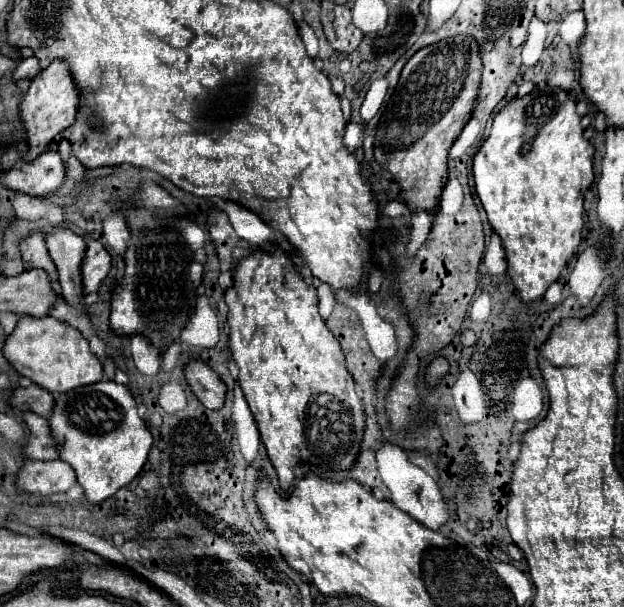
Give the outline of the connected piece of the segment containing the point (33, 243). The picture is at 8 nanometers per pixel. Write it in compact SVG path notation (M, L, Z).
M34 230L28 238L24 238L20 242L20 254L22 254L22 264L24 264L24 270L30 270L30 268L40 268L44 270L48 276L50 276L50 282L56 282L58 280L58 272L56 272L56 266L46 250L46 242L44 242L44 234Z

